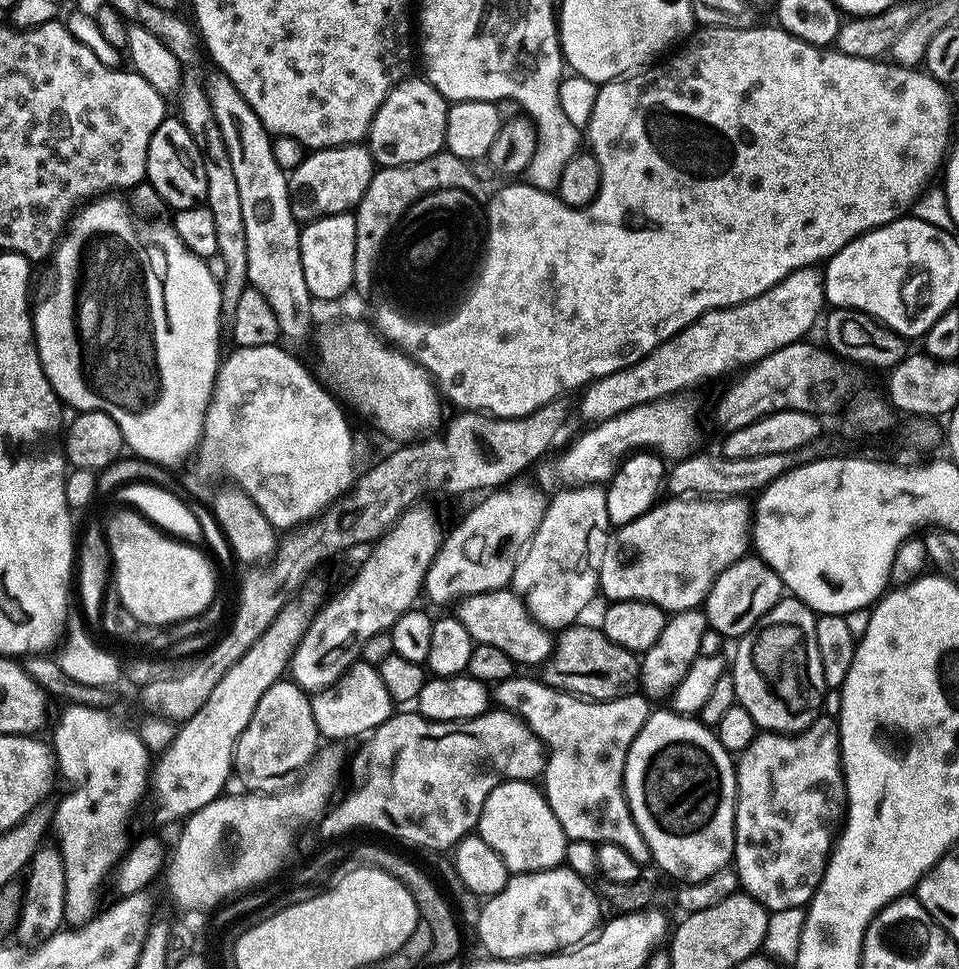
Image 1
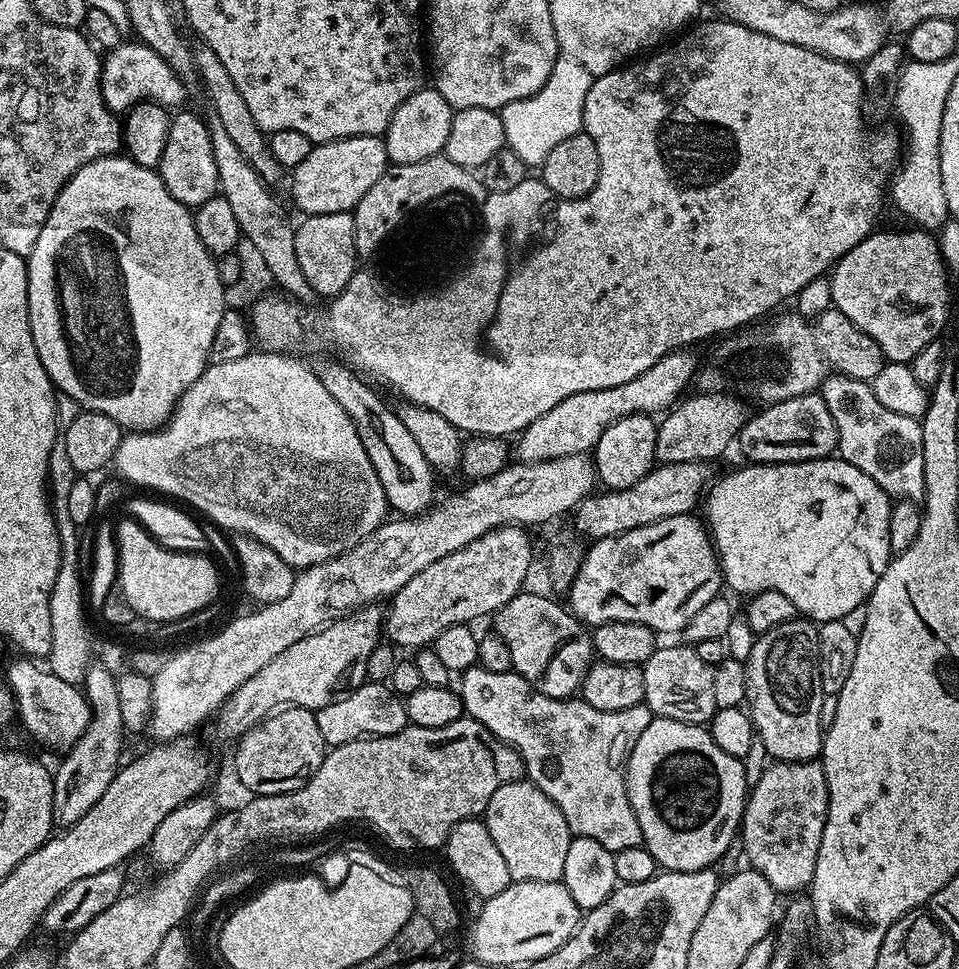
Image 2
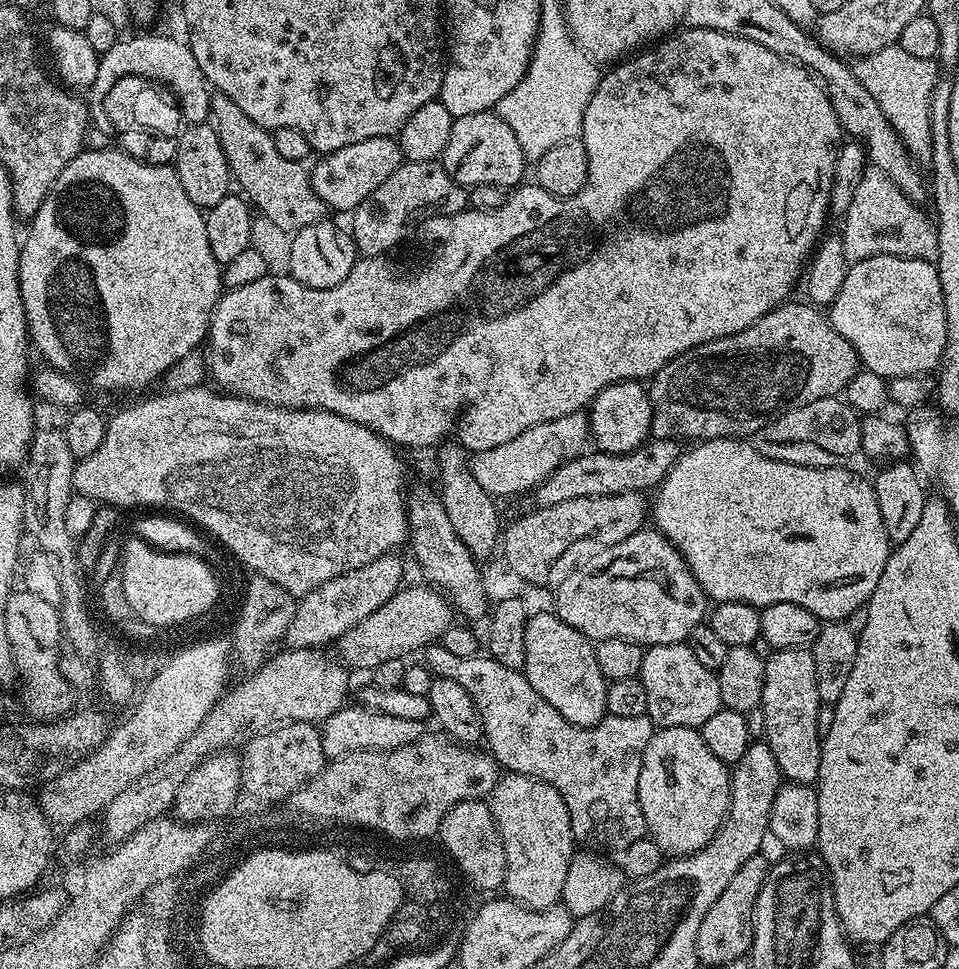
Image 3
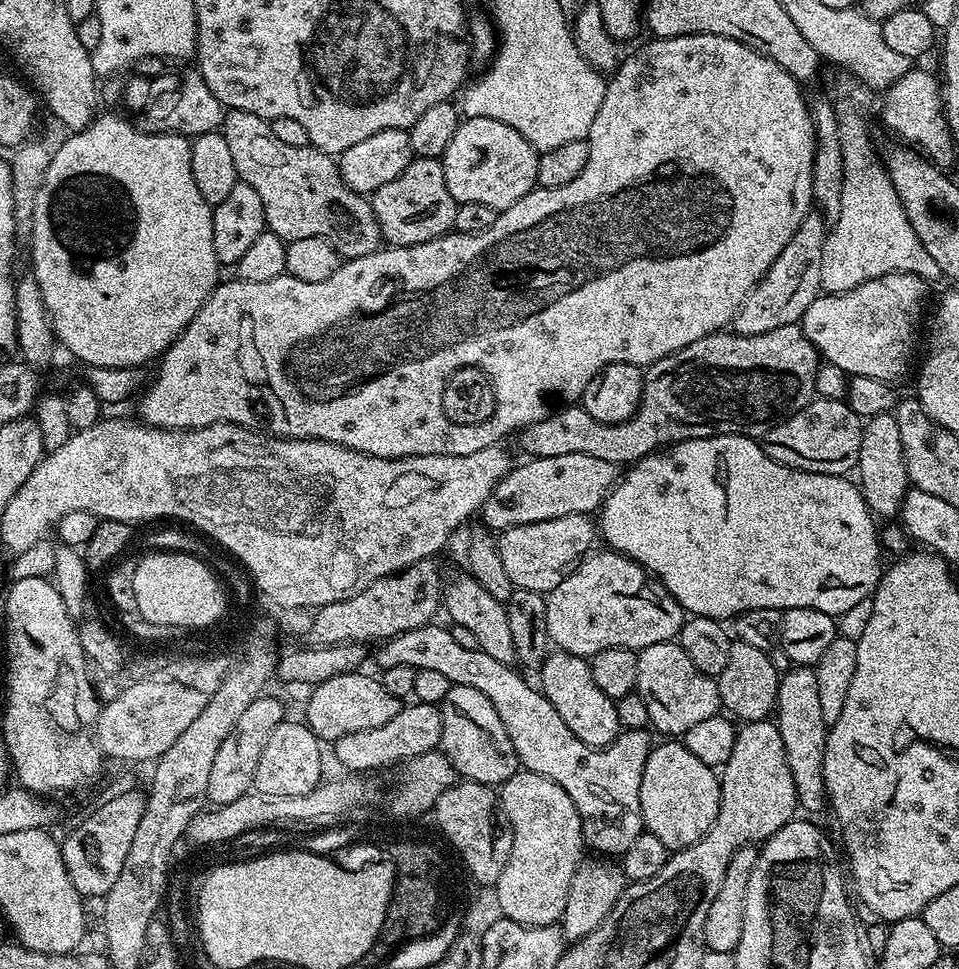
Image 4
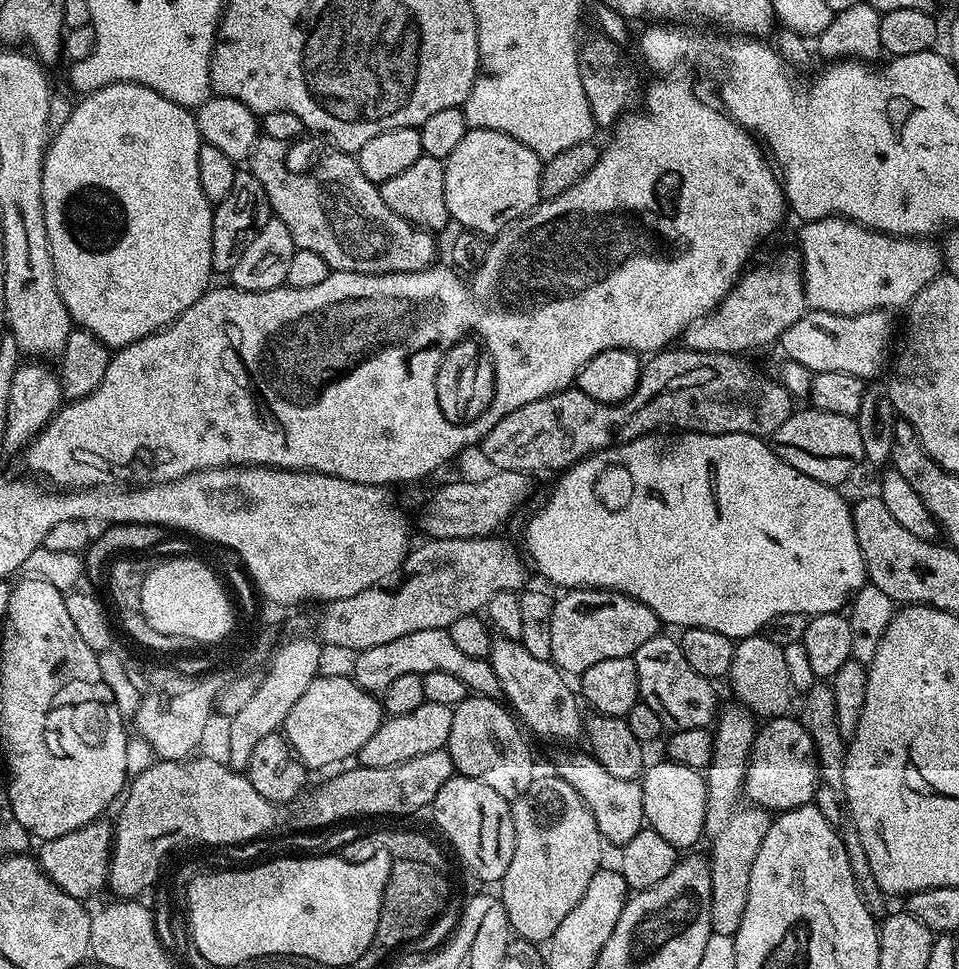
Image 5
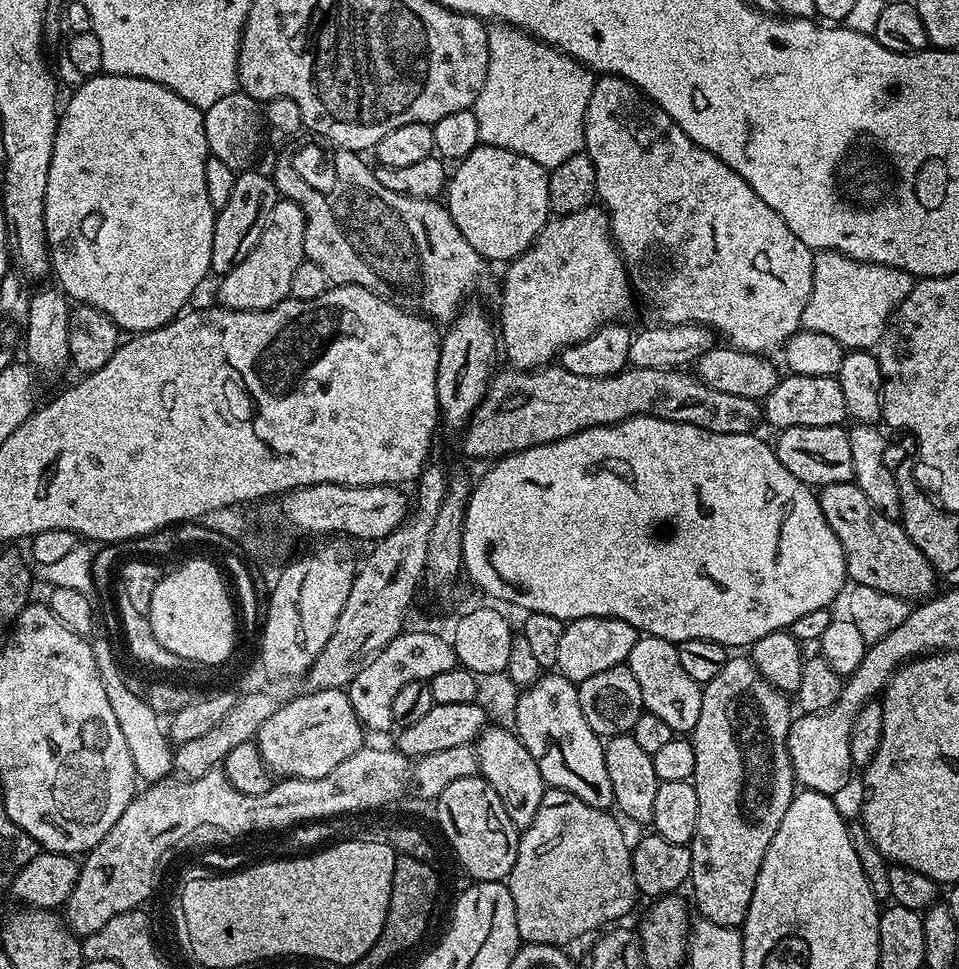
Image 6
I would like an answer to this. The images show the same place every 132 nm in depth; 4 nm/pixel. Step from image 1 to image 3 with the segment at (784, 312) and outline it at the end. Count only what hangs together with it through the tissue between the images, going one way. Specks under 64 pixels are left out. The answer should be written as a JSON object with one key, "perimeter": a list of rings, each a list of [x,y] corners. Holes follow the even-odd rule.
{"perimeter":[[[583,411],[562,414],[562,418],[550,418],[550,422],[538,422],[530,426],[530,430],[522,430],[518,438],[510,438],[510,442],[502,442],[502,446],[473,455],[470,467],[474,478],[478,478],[478,486],[492,497],[516,496],[527,488],[528,491],[535,489],[547,476],[554,474],[558,466],[581,455],[589,440],[588,417]]]}

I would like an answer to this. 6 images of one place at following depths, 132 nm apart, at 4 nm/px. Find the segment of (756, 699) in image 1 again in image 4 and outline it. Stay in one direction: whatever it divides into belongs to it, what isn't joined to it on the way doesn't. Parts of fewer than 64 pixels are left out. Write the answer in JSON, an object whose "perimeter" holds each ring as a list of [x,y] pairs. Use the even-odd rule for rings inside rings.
{"perimeter":[[[792,666],[789,669],[788,673],[785,671],[780,677],[774,709],[774,723],[778,726],[778,734],[782,734],[782,744],[786,746],[786,762],[790,766],[790,774],[794,777],[797,805],[803,811],[805,808],[808,812],[820,812],[828,804],[828,791],[824,777],[824,751],[828,728],[822,718],[822,705],[818,699],[818,678],[815,667],[812,666]]]}

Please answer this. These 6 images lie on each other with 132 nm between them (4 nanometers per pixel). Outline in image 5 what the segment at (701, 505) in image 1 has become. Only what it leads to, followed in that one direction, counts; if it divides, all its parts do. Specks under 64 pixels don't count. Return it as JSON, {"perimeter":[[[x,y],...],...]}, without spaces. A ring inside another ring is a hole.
{"perimeter":[[[573,588],[561,596],[564,597],[559,597],[554,606],[554,618],[550,618],[550,650],[552,663],[565,674],[585,672],[606,658],[635,657],[642,642],[650,642],[650,638],[661,635],[662,622],[654,610],[630,598],[625,592],[612,592],[609,588]]]}

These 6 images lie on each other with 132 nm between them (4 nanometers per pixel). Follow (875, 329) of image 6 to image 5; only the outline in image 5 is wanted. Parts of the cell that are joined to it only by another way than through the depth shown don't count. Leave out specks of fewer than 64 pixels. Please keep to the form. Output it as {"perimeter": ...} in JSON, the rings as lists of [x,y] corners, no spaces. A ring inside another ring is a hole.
{"perimeter":[[[839,214],[827,216],[821,220],[810,220],[799,225],[800,244],[798,251],[804,259],[804,289],[809,309],[843,316],[857,316],[867,312],[903,309],[927,286],[933,278],[941,275],[942,252],[932,245],[928,238],[911,236],[887,236],[884,232],[875,232],[865,224],[855,224]]]}

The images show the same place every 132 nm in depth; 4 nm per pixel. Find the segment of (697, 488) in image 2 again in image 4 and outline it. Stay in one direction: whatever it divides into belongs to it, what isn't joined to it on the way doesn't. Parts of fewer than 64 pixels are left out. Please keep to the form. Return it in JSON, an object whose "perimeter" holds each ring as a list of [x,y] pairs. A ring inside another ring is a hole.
{"perimeter":[[[579,512],[566,514],[562,518],[550,518],[546,522],[530,522],[522,526],[505,528],[499,533],[498,545],[502,566],[506,566],[506,574],[510,574],[510,582],[518,588],[547,593],[569,576],[584,561],[585,556],[593,551],[592,543],[598,540],[598,524],[591,515]]]}

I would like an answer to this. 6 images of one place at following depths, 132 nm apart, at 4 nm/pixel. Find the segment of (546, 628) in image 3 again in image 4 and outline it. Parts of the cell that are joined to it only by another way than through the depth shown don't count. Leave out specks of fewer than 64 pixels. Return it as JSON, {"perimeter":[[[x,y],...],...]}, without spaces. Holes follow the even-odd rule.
{"perimeter":[[[559,650],[549,651],[538,669],[538,675],[540,675],[538,687],[550,702],[550,706],[558,710],[562,722],[566,722],[566,726],[574,730],[577,738],[586,742],[586,746],[604,748],[620,735],[622,729],[618,722],[616,701],[602,694],[602,690],[598,690],[591,663],[585,657]]]}

